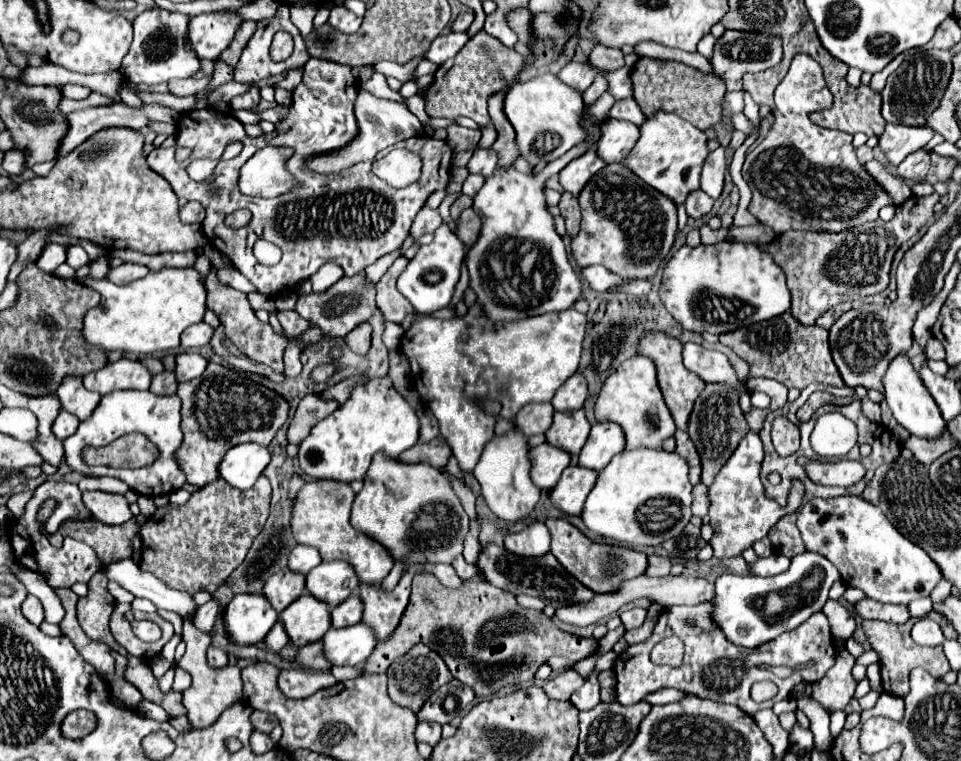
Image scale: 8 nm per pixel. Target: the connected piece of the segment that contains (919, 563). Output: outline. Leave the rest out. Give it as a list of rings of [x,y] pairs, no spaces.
[[[839,496],[831,500],[813,498],[801,506],[797,516],[797,528],[801,532],[807,552],[825,556],[831,564],[839,568],[841,580],[847,586],[861,588],[873,600],[891,602],[891,604],[909,604],[911,600],[929,596],[929,592],[935,588],[935,584],[943,576],[937,564],[927,556],[923,548],[915,546],[903,534],[899,534],[897,528],[883,516],[883,512],[877,506],[863,500],[861,496]]]

